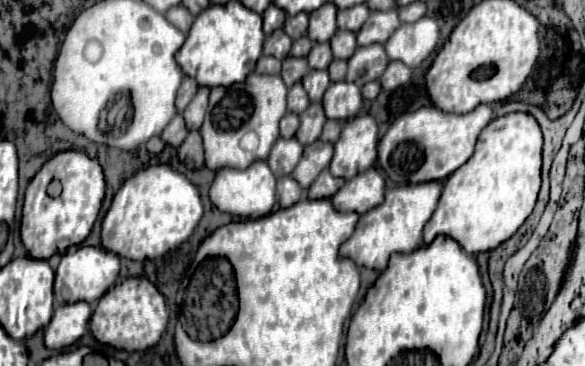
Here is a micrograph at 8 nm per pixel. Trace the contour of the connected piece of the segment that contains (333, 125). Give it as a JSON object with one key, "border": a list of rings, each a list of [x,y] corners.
{"border":[[[327,121],[321,133],[321,139],[335,143],[335,139],[339,139],[339,131],[341,131],[341,121]]]}

